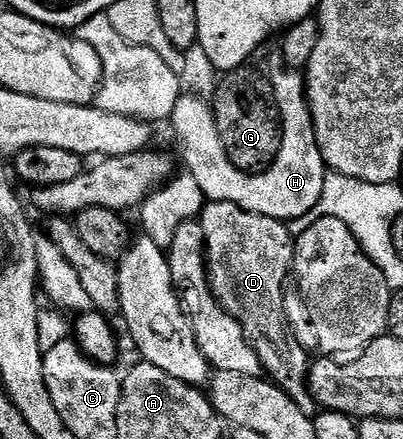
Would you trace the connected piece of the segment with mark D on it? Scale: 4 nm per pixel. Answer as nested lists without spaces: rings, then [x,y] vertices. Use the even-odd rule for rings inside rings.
[[[206,202],[199,221],[205,234],[205,262],[209,273],[209,288],[214,297],[221,308],[239,321],[243,333],[249,338],[249,344],[259,357],[264,374],[285,391],[301,411],[312,412],[315,404],[309,394],[311,358],[305,352],[304,345],[297,340],[297,335],[289,324],[289,311],[285,308],[285,278],[290,278],[293,269],[295,236],[282,220],[263,217],[230,203]]]

